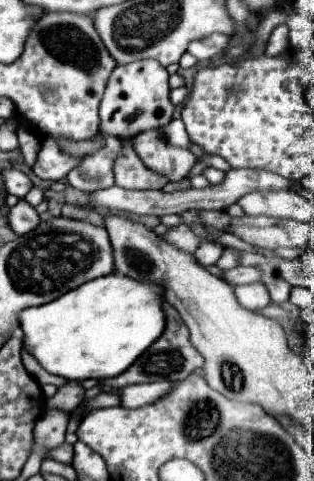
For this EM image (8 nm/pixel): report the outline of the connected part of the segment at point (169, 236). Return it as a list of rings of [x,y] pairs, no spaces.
[[[187,225],[171,227],[171,229],[163,235],[163,239],[165,239],[169,245],[173,245],[173,247],[185,251],[185,253],[195,253],[195,251],[199,249],[199,245],[205,243],[205,241],[203,241],[197,233],[193,233]]]

